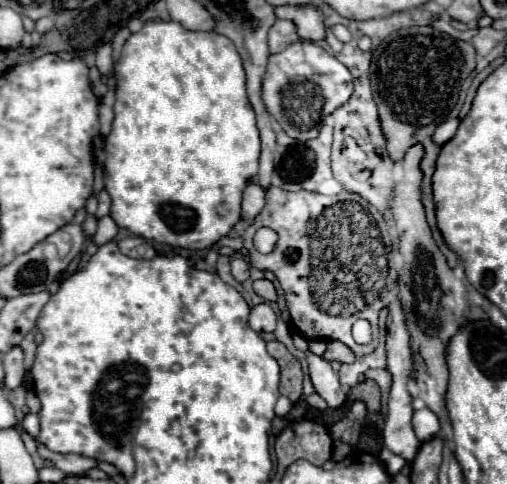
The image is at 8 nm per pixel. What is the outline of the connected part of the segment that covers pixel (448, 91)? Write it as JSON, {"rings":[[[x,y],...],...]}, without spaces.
{"rings":[[[411,26],[389,34],[381,42],[381,46],[373,50],[373,60],[371,60],[373,100],[379,108],[381,126],[391,150],[391,158],[403,160],[413,144],[421,144],[425,148],[425,156],[421,158],[421,170],[423,170],[421,198],[427,222],[433,232],[433,240],[447,258],[447,264],[451,268],[455,268],[457,256],[447,248],[441,232],[437,230],[435,208],[431,202],[431,174],[435,170],[435,158],[441,150],[441,146],[433,144],[431,134],[437,124],[445,122],[447,114],[457,104],[461,82],[473,72],[473,68],[475,68],[473,46],[431,26]]]}

